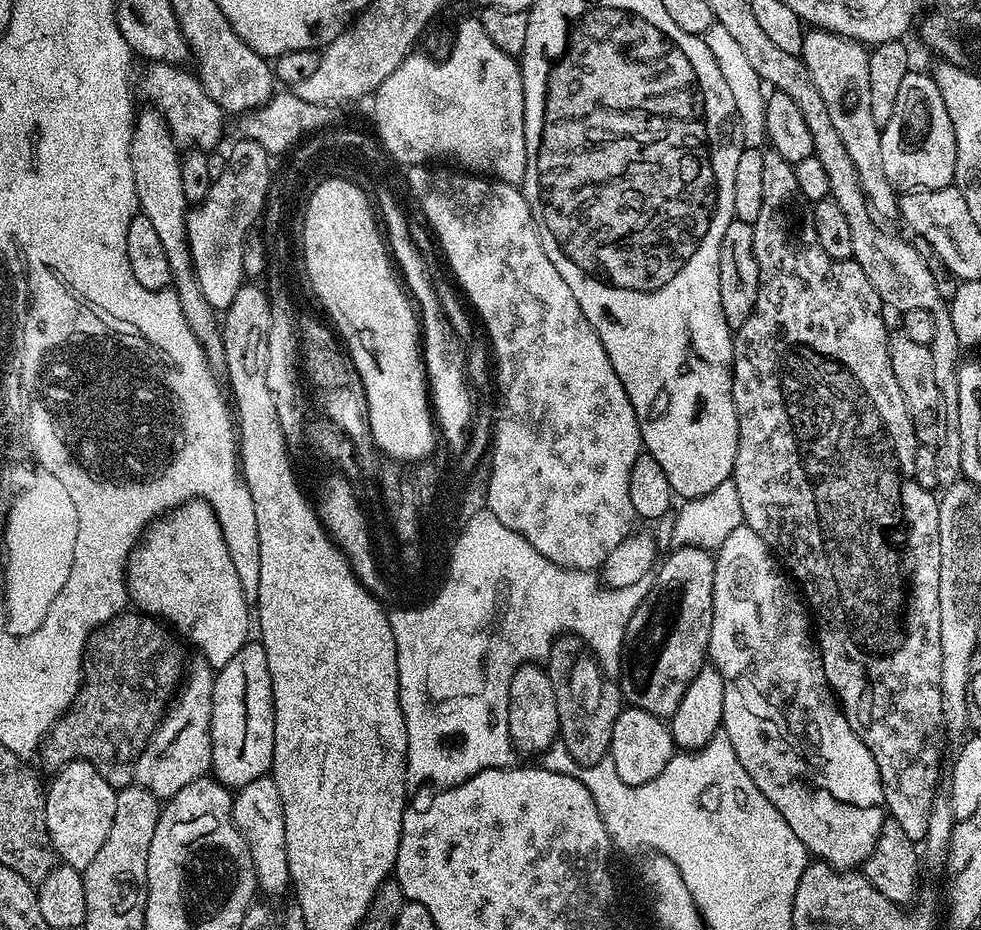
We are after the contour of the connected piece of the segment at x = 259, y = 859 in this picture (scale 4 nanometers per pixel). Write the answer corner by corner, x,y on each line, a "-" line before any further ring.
271,775
254,778
254,782
246,782
246,786
235,789
232,798
232,821
236,823
236,829
244,835
244,840
248,843
259,891
269,892
272,896
280,896
284,891
287,893
290,888
290,866
286,858
286,822
282,810
282,794
278,794
278,786
273,782

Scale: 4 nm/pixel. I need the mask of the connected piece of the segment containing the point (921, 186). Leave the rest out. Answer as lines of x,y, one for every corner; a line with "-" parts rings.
909,70
906,78
902,78
902,86
898,90
898,102
894,102
894,114
890,114
890,122
880,133
882,142
882,170
886,170
886,178
892,187
901,193
927,190
930,188
947,188
954,181
956,165
956,143
954,142
954,126
950,122
950,114
946,110
946,102
942,102
942,94
938,94
938,86
931,75

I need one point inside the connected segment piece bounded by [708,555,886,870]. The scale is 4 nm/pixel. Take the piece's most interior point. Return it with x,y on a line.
785,723

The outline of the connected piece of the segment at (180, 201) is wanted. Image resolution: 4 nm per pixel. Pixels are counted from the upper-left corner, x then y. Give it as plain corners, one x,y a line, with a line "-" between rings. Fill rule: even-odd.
155,110
141,111
136,118
136,126
132,129
132,165
134,166
134,190
138,190
138,202
140,203
140,212
146,218
150,218
150,223
154,225
154,231
158,238
162,238
162,247
166,250
166,258
170,261
170,270
172,271
172,284
178,302
182,306
182,314
194,330
202,350
206,354
208,363
213,369
220,370
225,367
224,363
224,334
221,325
218,323
217,313
212,308
210,302
202,294
198,286
196,276
192,273
192,259
188,249
188,235
186,234
186,222
188,221
188,209
190,207
186,200
186,195
182,192
182,170
181,153
176,153
178,149
177,141
172,138
172,131
168,129
168,124
163,116

